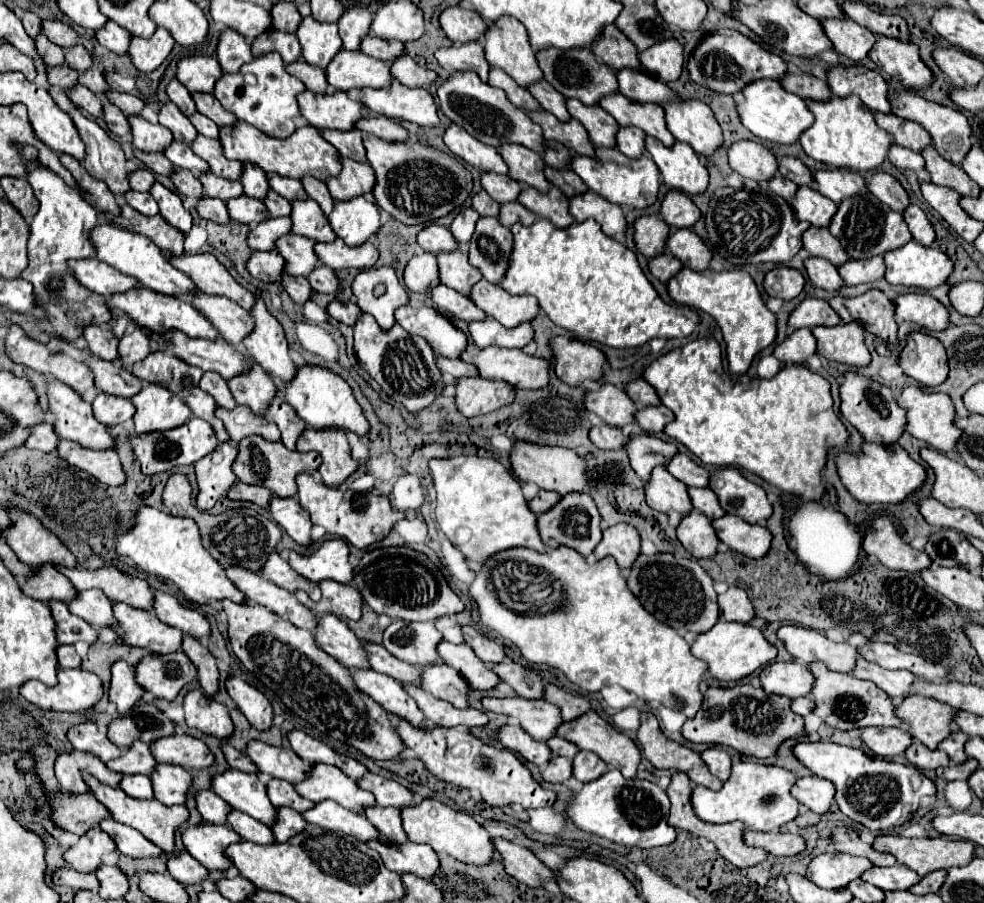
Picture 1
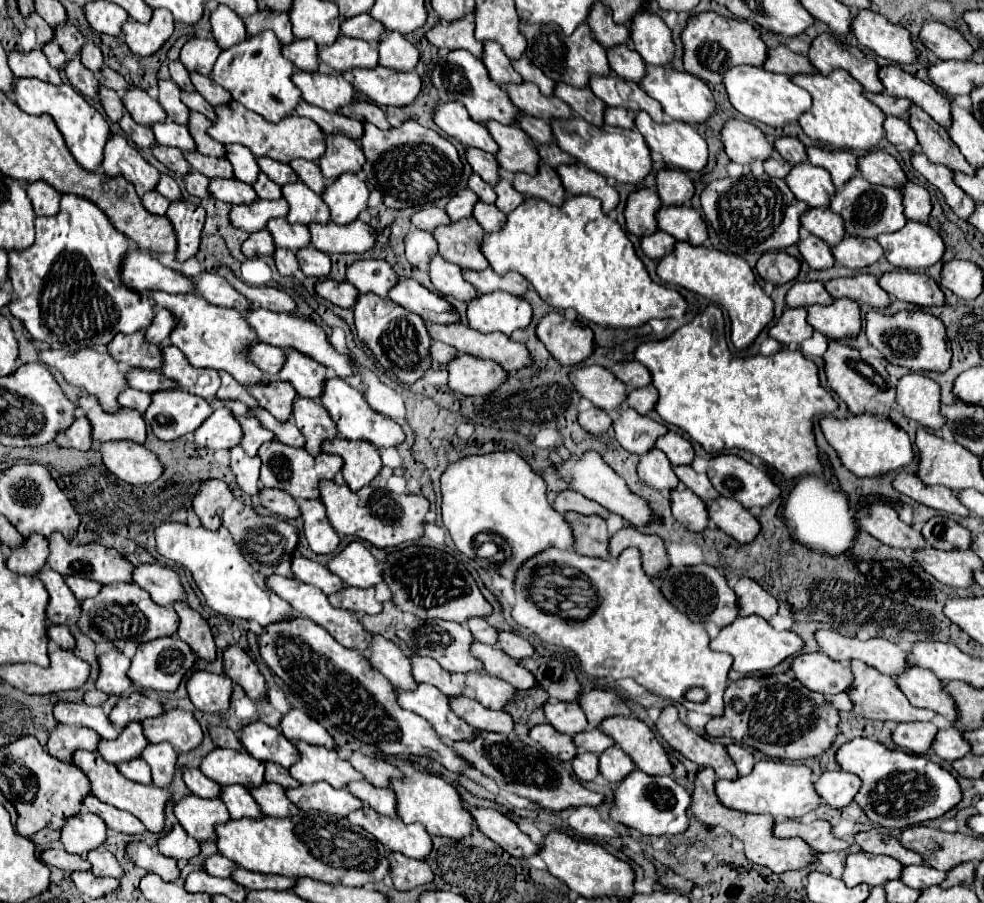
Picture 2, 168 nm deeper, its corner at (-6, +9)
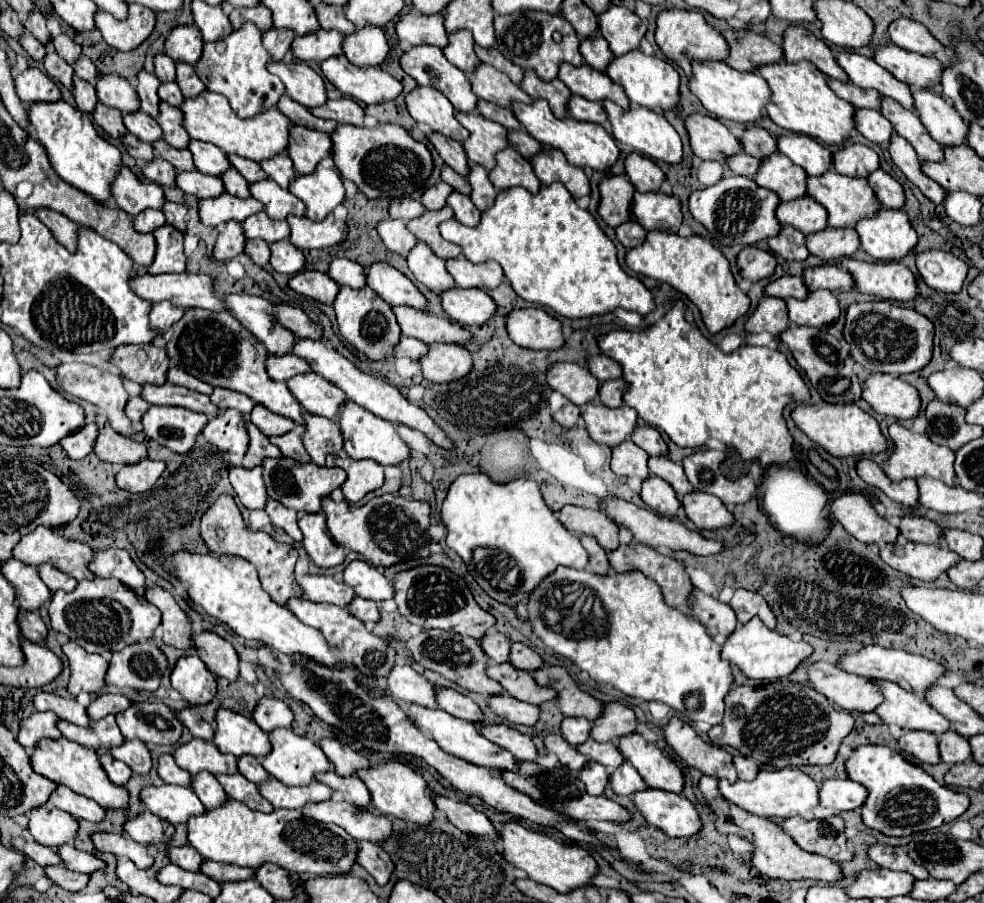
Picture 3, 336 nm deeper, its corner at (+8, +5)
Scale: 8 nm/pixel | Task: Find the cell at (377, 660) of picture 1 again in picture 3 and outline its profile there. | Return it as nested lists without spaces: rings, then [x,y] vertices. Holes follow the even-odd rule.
[[[435,688],[437,690],[437,702],[439,702],[439,708],[447,710],[449,714],[453,714],[455,718],[461,718],[461,720],[469,720],[473,724],[483,724],[485,718],[483,718],[483,712],[481,708],[467,696],[455,692],[455,690],[449,690],[449,688]]]

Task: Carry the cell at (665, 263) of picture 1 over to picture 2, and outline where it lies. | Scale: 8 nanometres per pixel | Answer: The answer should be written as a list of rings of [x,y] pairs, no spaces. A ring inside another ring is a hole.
[[[657,230],[655,234],[651,234],[647,238],[641,238],[641,248],[651,260],[661,260],[665,254],[671,254],[671,250],[675,248],[675,242],[677,240],[673,236]]]

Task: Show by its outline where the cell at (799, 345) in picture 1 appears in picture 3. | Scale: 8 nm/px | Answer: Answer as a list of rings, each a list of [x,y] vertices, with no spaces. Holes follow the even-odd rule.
[[[763,296],[757,304],[757,308],[751,312],[751,316],[745,320],[747,332],[771,332],[773,336],[779,336],[781,330],[789,326],[787,320],[787,304],[781,298]]]

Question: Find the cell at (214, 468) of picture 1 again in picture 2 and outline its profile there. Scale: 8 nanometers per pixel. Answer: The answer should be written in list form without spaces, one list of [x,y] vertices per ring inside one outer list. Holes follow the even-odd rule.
[[[235,446],[229,450],[229,466],[235,474],[237,486],[249,494],[255,496],[259,492],[259,458],[247,456],[241,446]]]

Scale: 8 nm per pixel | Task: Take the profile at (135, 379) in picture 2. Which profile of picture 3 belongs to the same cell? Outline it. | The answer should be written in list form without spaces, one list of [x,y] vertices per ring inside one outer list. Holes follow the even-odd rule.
[[[165,384],[165,386],[143,386],[143,398],[149,404],[159,404],[159,406],[181,406],[193,412],[201,412],[207,416],[217,416],[219,408],[215,404],[211,404],[209,396],[187,390],[183,386],[175,386],[175,384]]]

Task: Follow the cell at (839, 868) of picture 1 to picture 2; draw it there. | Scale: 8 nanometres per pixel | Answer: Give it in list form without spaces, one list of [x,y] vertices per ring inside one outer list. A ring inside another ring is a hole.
[[[869,852],[847,854],[841,880],[847,886],[857,886],[863,882],[871,886],[881,886],[891,878],[899,878],[899,868],[903,868],[903,864],[891,856],[879,856]]]

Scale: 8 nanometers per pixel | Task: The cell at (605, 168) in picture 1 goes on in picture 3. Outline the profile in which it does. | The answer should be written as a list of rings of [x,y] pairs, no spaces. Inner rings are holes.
[[[533,100],[531,104],[523,104],[523,102],[511,102],[511,110],[515,114],[515,118],[523,124],[523,128],[541,144],[553,146],[557,150],[561,150],[567,158],[569,164],[573,166],[581,166],[581,168],[593,168],[599,172],[605,172],[617,158],[619,158],[619,148],[615,146],[613,136],[599,124],[589,124],[589,122],[581,122],[575,120],[571,116],[559,120],[553,116],[553,112],[549,110],[545,100]]]

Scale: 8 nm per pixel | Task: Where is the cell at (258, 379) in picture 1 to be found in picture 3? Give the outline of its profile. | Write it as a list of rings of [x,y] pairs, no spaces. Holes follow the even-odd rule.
[[[257,404],[251,412],[251,422],[265,434],[265,436],[283,436],[295,428],[295,422],[283,416],[269,412],[265,406]]]

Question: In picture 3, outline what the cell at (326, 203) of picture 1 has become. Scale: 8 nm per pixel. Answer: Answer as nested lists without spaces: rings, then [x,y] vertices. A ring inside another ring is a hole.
[[[277,154],[269,160],[261,160],[259,166],[265,170],[265,174],[269,178],[273,178],[281,188],[287,188],[289,182],[293,180],[295,176],[295,170],[293,170],[293,162],[287,154]]]

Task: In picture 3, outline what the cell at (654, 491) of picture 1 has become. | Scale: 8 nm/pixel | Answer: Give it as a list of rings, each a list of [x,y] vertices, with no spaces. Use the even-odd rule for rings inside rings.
[[[625,440],[613,448],[611,470],[619,476],[637,476],[641,480],[649,478],[647,468],[647,452],[635,446],[631,440]]]

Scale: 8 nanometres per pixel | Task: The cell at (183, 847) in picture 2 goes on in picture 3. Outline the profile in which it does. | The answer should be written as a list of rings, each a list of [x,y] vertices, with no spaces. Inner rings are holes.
[[[143,810],[135,818],[127,818],[123,824],[123,830],[127,836],[131,836],[139,844],[159,844],[159,842],[169,842],[173,836],[173,826],[149,810]]]

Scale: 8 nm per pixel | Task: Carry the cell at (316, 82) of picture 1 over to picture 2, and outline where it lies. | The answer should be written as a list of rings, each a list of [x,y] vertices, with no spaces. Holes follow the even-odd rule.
[[[295,40],[291,46],[283,46],[283,56],[291,60],[299,70],[319,70],[319,48],[311,40]]]

